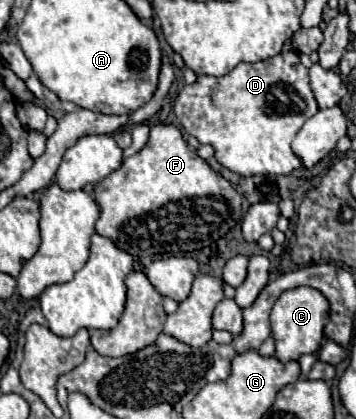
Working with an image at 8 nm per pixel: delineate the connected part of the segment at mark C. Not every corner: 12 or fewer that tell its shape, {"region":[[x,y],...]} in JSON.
{"region":[[311,287],[285,291],[271,311],[281,363],[317,353],[327,299]]}

